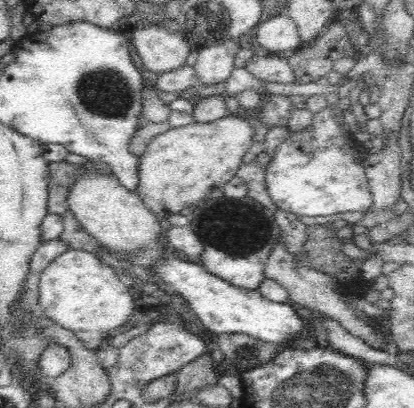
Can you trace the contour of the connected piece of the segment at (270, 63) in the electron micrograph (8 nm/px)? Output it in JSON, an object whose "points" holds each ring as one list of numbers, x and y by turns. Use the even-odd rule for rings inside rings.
{"points":[[253,55,243,67,251,76,262,82,294,83,292,68,285,57]]}

